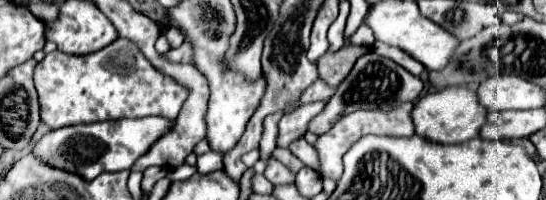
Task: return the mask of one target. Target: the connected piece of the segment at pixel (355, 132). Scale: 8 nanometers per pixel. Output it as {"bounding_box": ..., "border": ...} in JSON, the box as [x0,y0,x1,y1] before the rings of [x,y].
{"bounding_box":[315,103,415,179],"border":[[[405,103],[389,113],[385,111],[355,111],[345,115],[343,119],[339,119],[325,135],[319,137],[319,141],[315,143],[315,149],[319,153],[321,159],[321,173],[323,177],[331,177],[331,179],[339,179],[343,173],[343,155],[349,151],[349,147],[363,135],[389,135],[389,137],[411,137],[415,133],[413,129],[413,119],[411,119],[411,111],[413,111],[413,103]]]}

